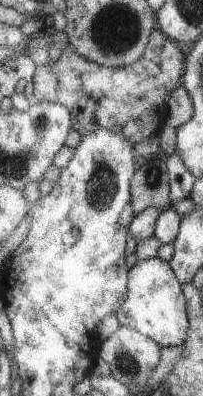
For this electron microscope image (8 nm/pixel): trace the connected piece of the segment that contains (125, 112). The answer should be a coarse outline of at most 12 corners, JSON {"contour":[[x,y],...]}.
{"contour":[[158,28],[144,56],[99,65],[66,46],[34,96],[81,138],[158,136],[186,57]]}

